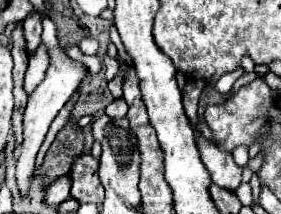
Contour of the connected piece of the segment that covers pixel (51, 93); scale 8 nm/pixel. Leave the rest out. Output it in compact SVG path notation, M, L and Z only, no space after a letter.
M48 20L48 22L50 24L44 24L42 42L46 42L46 46L48 46L52 62L50 62L50 68L48 68L42 84L38 84L38 88L28 96L28 104L24 110L24 142L22 142L22 152L20 152L20 158L16 164L16 180L18 180L22 194L28 190L28 182L30 182L30 176L34 172L34 160L36 160L36 154L44 142L48 128L50 128L50 122L58 116L58 112L64 108L64 104L72 98L72 94L76 92L76 88L78 88L78 84L86 72L86 66L82 66L80 62L74 62L72 58L68 58L60 50L58 40L56 40L56 32L54 32L54 24L52 24L52 20Z

